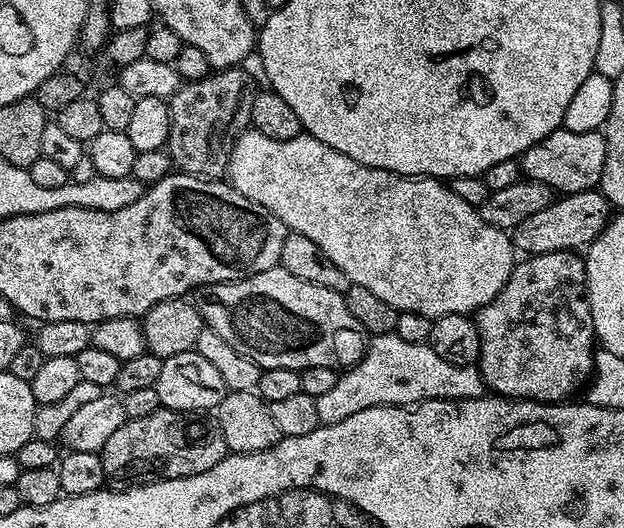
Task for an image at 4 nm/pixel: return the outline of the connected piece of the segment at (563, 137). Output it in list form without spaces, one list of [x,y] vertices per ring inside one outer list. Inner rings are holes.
[[[564,127],[555,128],[550,135],[530,146],[519,157],[523,175],[552,188],[553,193],[565,194],[590,191],[599,185],[602,170],[606,166],[606,142],[603,131],[575,132]]]

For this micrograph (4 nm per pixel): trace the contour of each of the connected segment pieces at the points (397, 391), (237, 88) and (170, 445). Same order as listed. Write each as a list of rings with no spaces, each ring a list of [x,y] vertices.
[[[387,332],[384,336],[372,336],[364,356],[351,368],[337,375],[334,386],[326,393],[316,397],[318,402],[318,418],[321,424],[342,422],[350,414],[358,414],[358,410],[366,410],[383,404],[411,406],[424,400],[473,400],[485,395],[484,380],[480,377],[479,367],[454,366],[454,362],[446,362],[427,344],[411,344],[398,338],[395,332]]]
[[[243,66],[221,68],[200,80],[189,80],[173,96],[169,96],[170,134],[166,145],[173,165],[188,176],[200,176],[204,180],[218,180],[227,173],[228,159],[236,139],[249,131],[252,123],[252,107],[258,91],[258,85],[246,74]]]
[[[161,407],[154,414],[146,414],[146,418],[125,420],[99,453],[104,483],[112,490],[202,474],[229,455],[226,438],[222,438],[222,430],[211,419]]]

